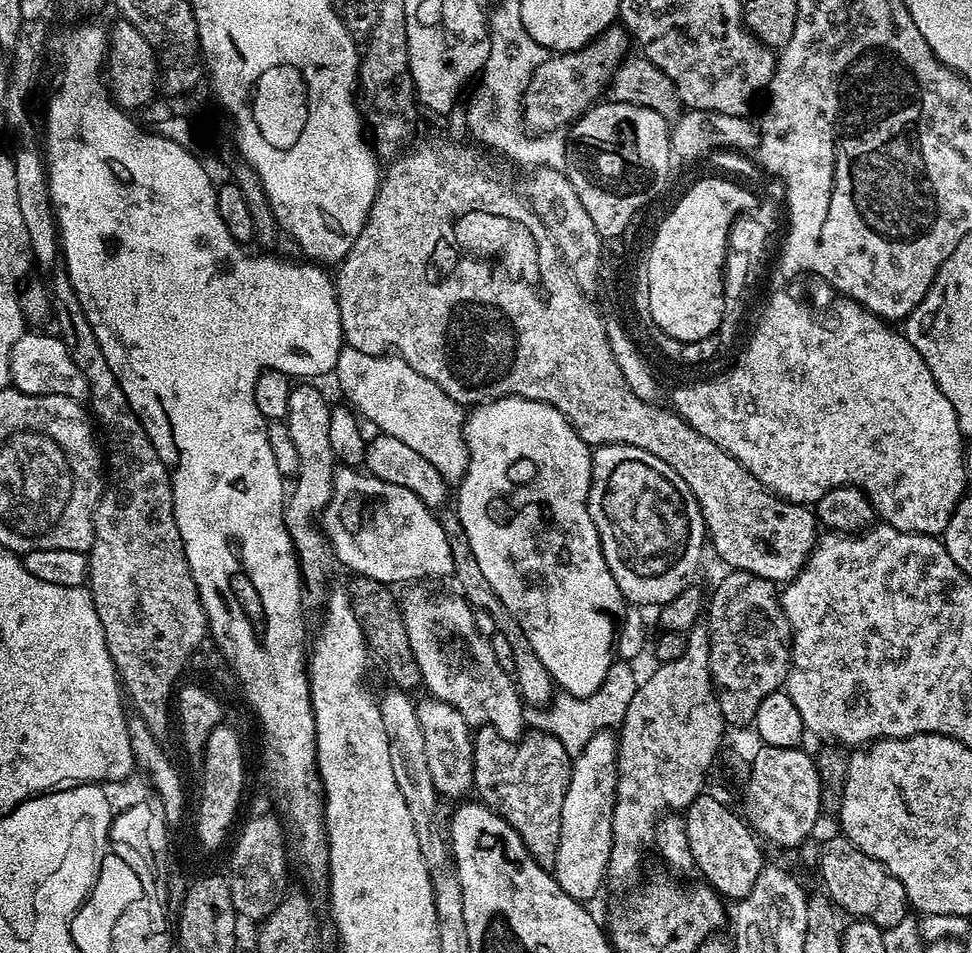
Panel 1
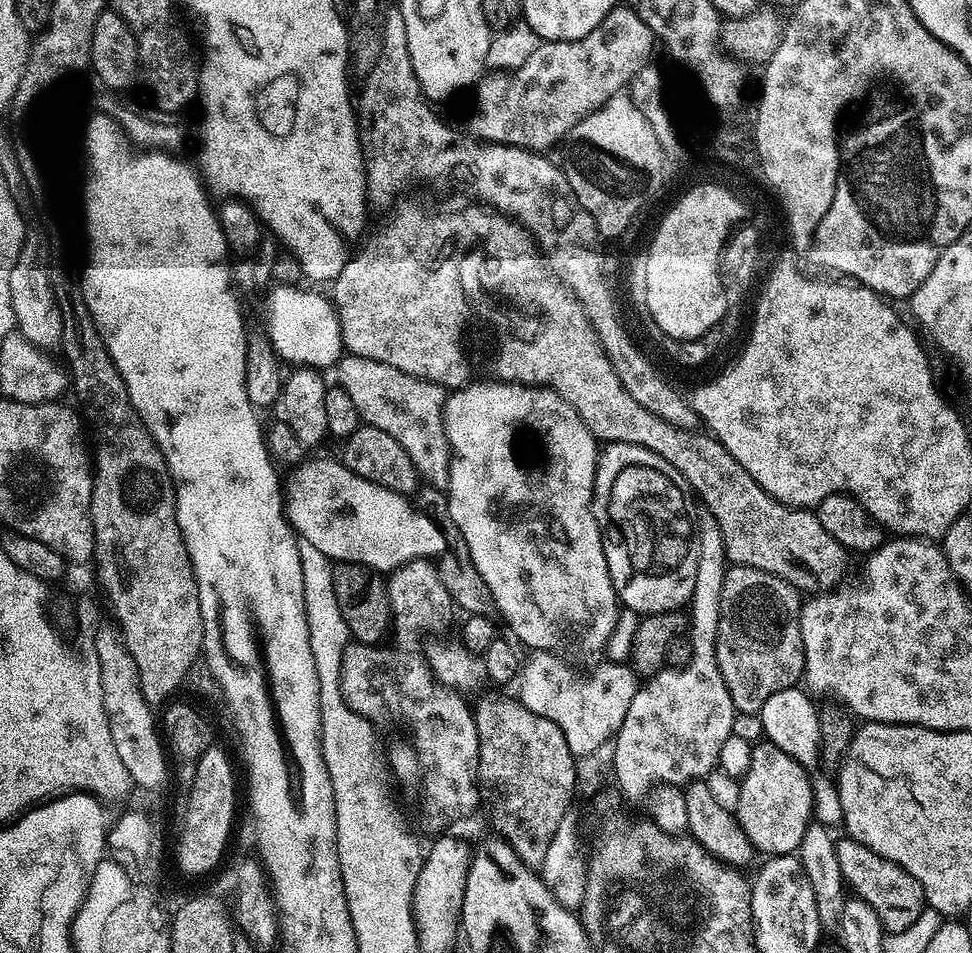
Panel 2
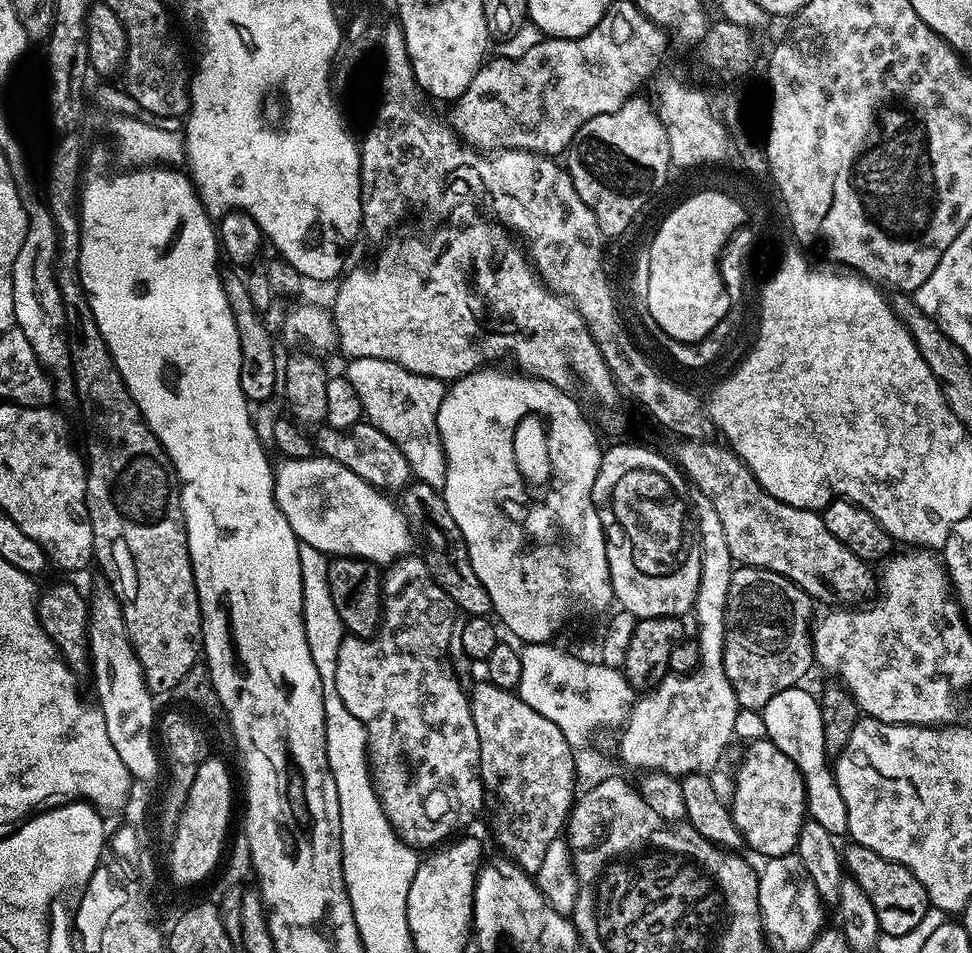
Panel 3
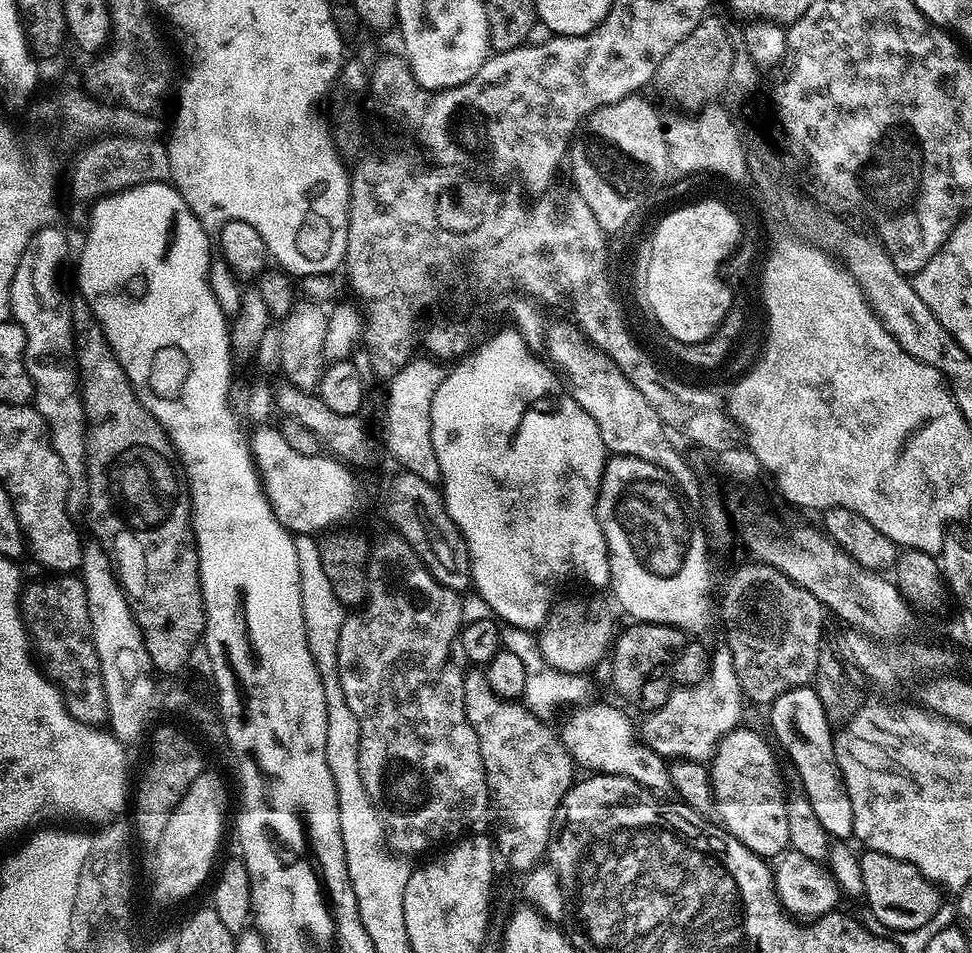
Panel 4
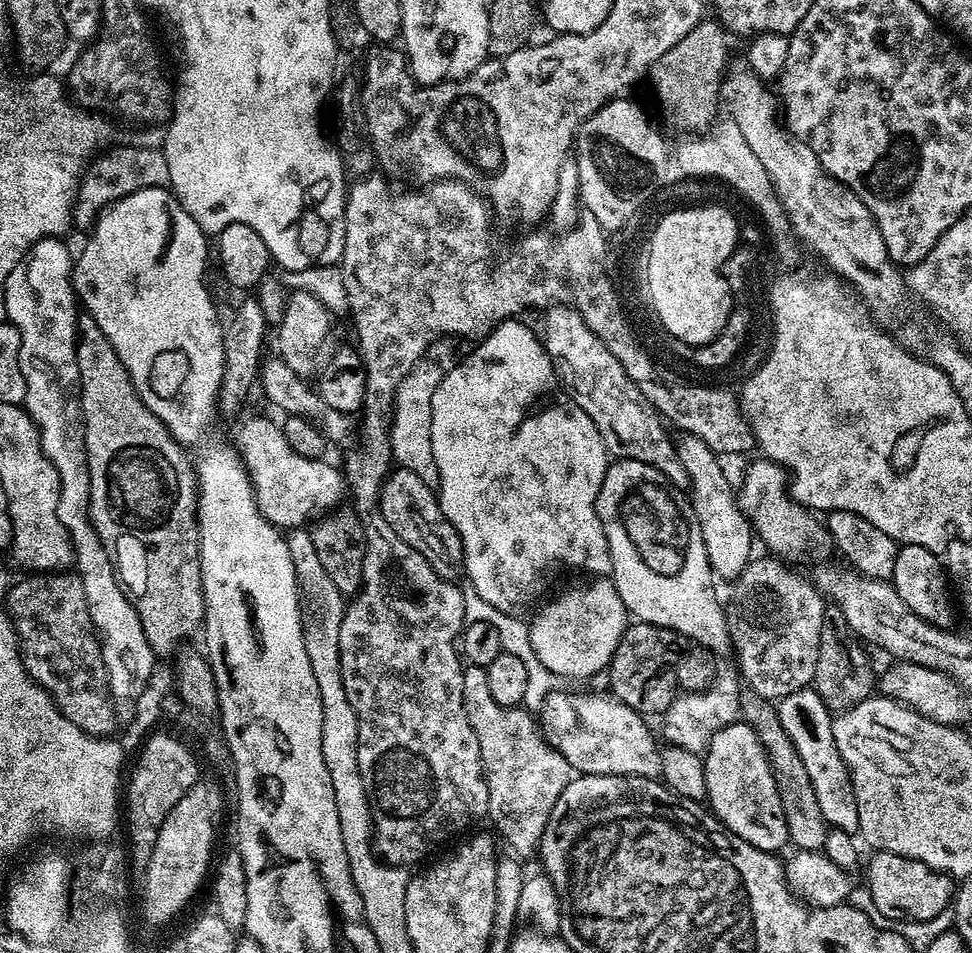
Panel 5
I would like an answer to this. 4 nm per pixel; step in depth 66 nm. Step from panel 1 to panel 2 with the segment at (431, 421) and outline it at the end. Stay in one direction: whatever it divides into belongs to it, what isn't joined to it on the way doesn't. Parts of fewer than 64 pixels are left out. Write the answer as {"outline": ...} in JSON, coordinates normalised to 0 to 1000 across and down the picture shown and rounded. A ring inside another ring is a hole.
{"outline":[[[361,371],[345,383],[344,390],[350,393],[349,406],[360,413],[360,422],[364,422],[371,442],[378,448],[397,451],[422,476],[422,483],[443,511],[460,513],[466,477],[457,446],[458,408],[400,382]]]}

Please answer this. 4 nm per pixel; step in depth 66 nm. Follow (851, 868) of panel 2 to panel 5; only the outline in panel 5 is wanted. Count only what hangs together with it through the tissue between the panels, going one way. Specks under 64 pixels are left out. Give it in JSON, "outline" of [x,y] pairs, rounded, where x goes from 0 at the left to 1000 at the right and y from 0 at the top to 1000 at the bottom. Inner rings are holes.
{"outline":[[[901,892],[896,896],[891,931],[897,939],[897,951],[902,958],[919,953],[935,966],[953,966],[970,962],[974,953],[976,956],[981,944],[981,923],[974,915],[963,915],[940,900],[919,894]]]}

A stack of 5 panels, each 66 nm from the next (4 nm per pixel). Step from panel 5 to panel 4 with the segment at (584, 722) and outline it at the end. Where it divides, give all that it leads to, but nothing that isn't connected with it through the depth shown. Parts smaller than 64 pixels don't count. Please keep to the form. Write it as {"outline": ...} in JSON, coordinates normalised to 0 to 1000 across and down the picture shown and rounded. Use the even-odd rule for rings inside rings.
{"outline":[[[617,739],[613,743],[613,768],[579,769],[578,775],[590,799],[594,803],[607,805],[605,807],[610,811],[646,814],[666,830],[673,829],[675,831],[672,832],[679,835],[692,832],[686,799],[676,789],[670,789],[654,775],[652,760],[650,764],[644,748],[637,747],[636,744],[629,743],[626,739]]]}

